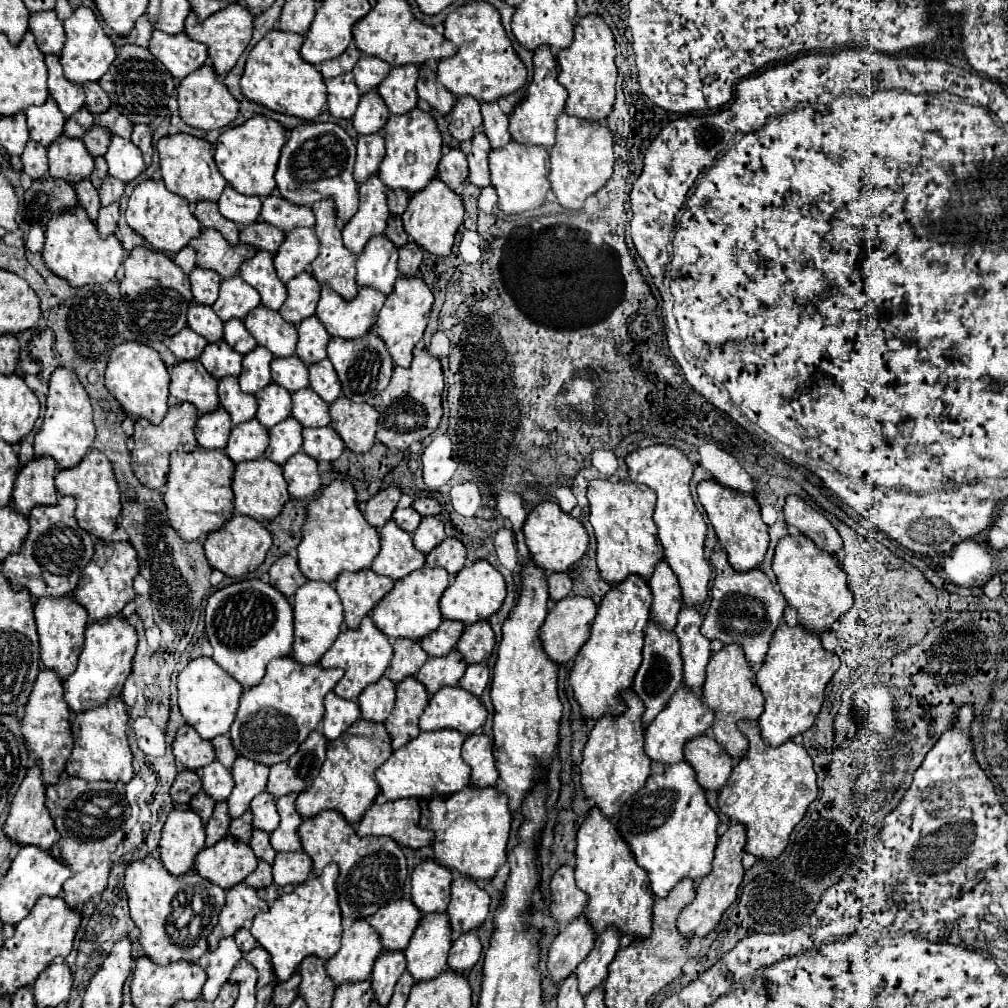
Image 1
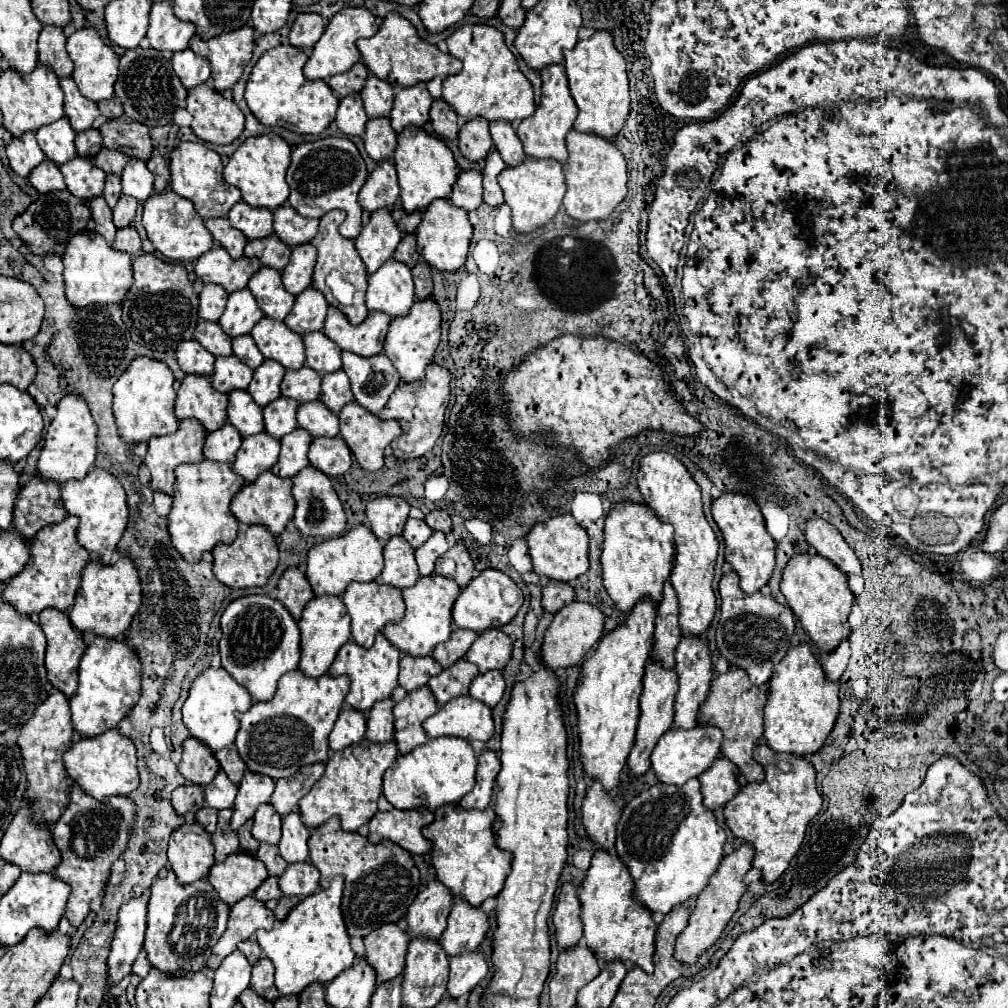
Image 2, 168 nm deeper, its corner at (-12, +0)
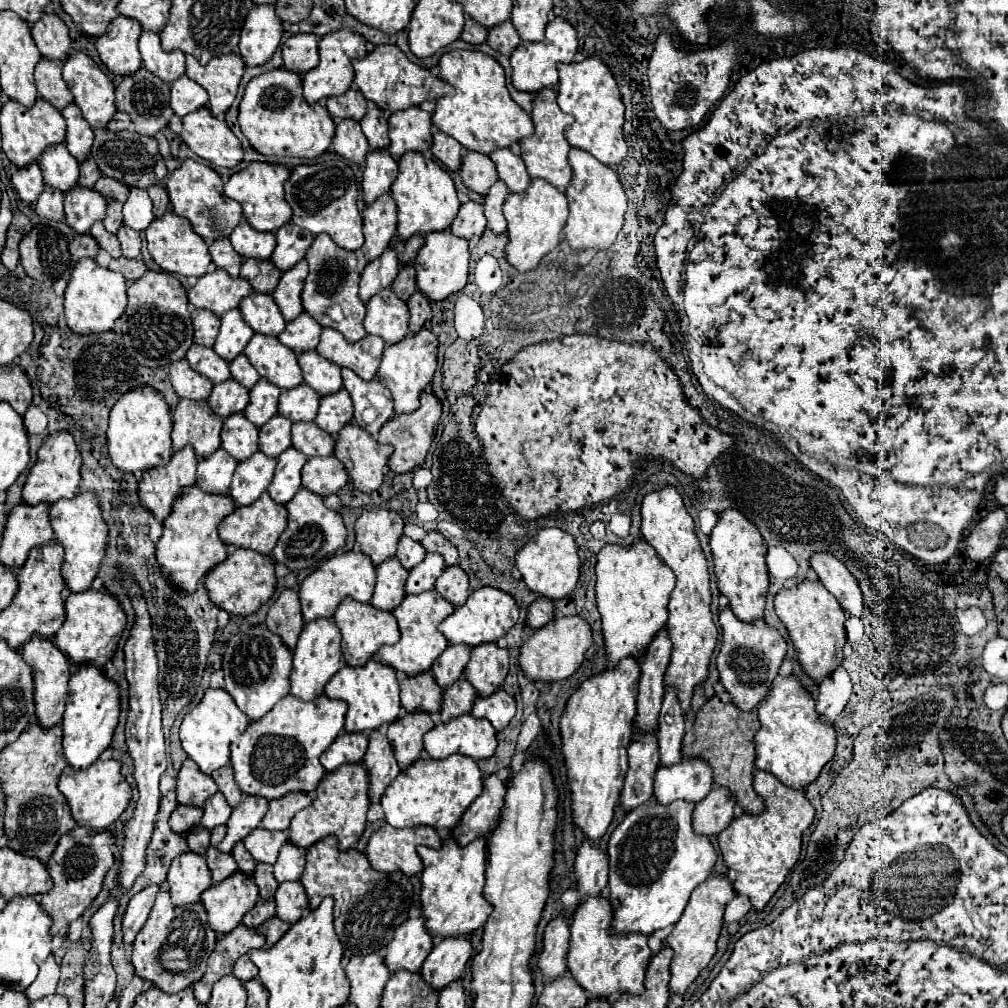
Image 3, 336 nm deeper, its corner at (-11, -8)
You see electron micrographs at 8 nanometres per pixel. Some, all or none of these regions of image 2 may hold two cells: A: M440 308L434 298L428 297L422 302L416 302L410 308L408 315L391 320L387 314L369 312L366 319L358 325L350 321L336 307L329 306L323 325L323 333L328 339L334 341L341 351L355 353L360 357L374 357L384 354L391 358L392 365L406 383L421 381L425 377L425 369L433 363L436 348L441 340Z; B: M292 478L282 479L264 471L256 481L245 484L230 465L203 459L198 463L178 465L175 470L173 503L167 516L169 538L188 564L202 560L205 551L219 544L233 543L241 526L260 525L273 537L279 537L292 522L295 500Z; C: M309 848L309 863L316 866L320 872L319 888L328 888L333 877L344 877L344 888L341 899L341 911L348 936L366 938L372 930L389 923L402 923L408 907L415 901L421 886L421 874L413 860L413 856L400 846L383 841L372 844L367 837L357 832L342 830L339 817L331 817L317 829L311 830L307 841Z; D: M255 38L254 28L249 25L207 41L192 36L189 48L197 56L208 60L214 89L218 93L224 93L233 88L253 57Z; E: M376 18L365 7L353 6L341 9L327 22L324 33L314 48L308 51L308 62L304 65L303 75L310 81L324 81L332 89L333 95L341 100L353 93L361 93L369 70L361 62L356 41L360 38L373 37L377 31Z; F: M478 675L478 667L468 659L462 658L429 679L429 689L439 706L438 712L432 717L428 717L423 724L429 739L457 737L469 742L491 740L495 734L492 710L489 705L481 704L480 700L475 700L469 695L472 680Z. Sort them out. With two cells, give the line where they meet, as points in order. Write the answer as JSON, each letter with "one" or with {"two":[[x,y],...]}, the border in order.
{"A":{"two":[[391,320],[383,340],[383,353]]},"B":{"two":[[244,483],[229,502],[229,511],[240,526]]},"C":"one","D":"one","E":{"two":[[360,61],[358,60],[346,72],[332,75],[326,81]]},"F":{"two":[[468,695],[455,696],[439,707]]}}

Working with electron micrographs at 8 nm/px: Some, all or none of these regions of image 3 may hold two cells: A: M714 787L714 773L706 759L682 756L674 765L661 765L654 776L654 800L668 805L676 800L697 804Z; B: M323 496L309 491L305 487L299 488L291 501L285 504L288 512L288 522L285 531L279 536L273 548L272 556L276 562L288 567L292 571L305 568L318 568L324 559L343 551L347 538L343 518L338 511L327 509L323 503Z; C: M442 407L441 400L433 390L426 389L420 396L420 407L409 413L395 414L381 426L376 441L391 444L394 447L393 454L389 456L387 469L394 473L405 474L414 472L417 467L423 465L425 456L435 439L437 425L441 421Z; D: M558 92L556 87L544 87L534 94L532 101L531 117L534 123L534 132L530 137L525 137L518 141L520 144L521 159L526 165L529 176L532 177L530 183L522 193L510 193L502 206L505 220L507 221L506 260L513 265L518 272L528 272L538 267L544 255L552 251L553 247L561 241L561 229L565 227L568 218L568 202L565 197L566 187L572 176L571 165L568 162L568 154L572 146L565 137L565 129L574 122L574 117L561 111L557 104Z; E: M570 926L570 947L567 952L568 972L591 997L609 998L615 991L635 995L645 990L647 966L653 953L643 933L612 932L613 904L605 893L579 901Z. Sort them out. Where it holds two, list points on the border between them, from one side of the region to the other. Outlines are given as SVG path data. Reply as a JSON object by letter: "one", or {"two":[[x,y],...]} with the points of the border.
{"A":"one","B":"one","C":"one","D":{"two":[[532,178],[544,178],[563,194]]},"E":"one"}

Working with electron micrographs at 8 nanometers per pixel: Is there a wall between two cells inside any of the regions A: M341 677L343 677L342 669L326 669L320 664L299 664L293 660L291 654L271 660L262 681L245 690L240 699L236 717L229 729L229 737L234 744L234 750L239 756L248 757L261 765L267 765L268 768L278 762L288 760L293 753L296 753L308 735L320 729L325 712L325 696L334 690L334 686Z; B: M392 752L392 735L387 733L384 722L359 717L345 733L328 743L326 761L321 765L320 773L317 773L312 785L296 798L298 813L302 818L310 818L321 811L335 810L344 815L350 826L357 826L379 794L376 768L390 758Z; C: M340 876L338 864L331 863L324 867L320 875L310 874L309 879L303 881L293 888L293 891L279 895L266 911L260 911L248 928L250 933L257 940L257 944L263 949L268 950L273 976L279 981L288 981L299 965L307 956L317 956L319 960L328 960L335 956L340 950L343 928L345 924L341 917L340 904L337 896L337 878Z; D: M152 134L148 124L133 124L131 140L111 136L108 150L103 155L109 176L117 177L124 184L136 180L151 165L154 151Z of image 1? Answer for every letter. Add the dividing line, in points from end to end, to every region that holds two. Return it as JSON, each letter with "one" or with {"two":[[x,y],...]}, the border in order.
{"A":"one","B":"one","C":"one","D":{"two":[[131,139],[141,152],[143,162],[147,165]]}}

